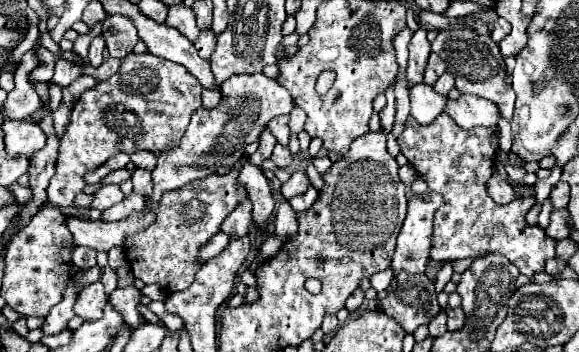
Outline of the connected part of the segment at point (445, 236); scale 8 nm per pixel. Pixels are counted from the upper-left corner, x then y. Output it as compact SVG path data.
M446 113L438 115L430 125L416 125L412 117L406 119L404 131L396 139L402 155L426 179L430 191L444 197L444 205L436 211L432 253L434 261L476 259L482 255L504 255L526 277L544 271L544 263L554 257L554 241L540 226L528 225L526 213L536 199L514 199L508 205L498 205L488 197L484 181L492 175L492 163L498 149L498 127L460 129Z

